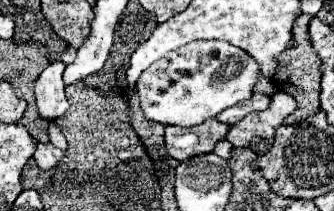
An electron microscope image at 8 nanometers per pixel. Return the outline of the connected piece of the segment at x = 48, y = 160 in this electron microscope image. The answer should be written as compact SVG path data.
M38 144L36 152L34 152L34 160L42 170L54 168L64 156L66 156L64 150L60 150L60 148L52 146L52 144Z

